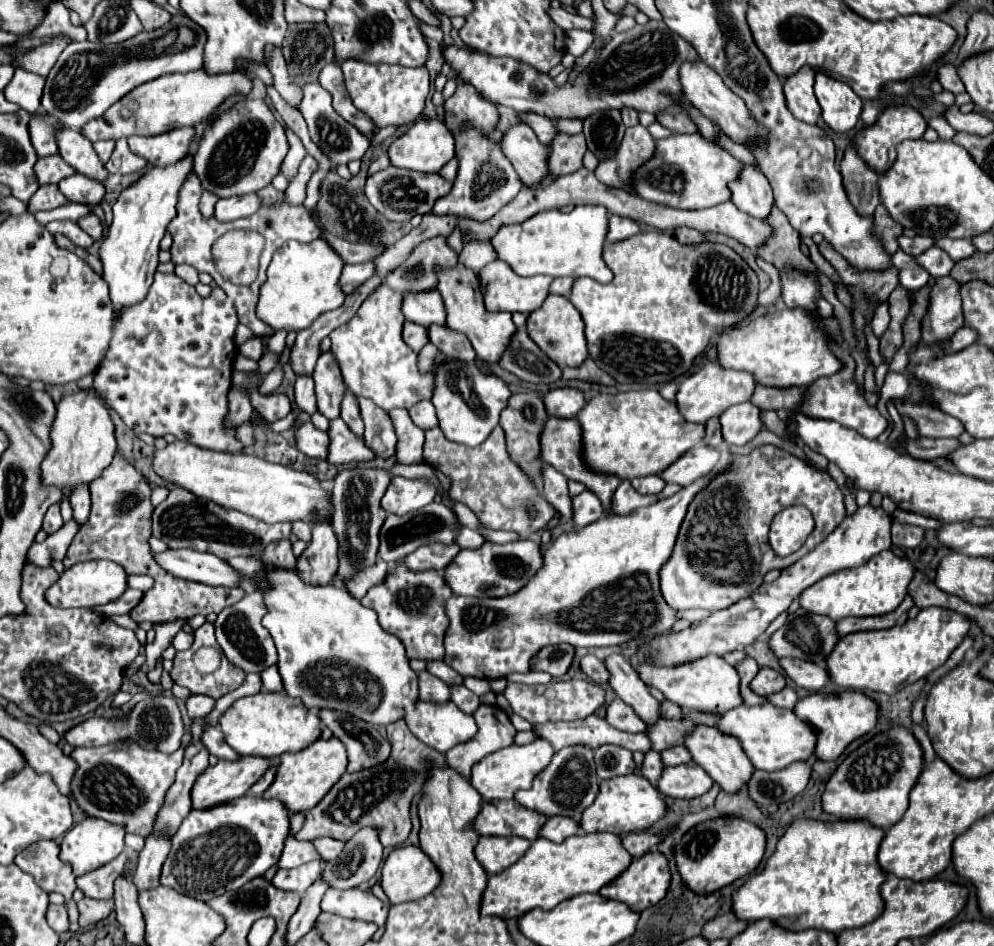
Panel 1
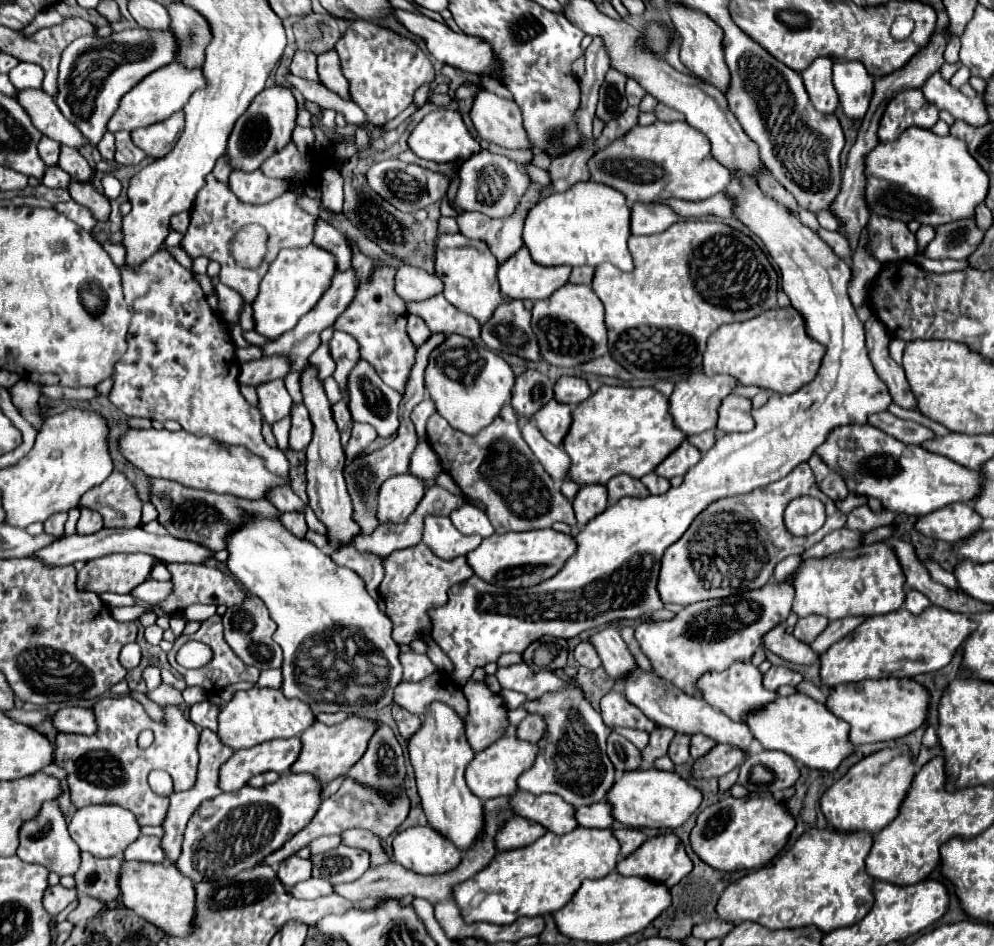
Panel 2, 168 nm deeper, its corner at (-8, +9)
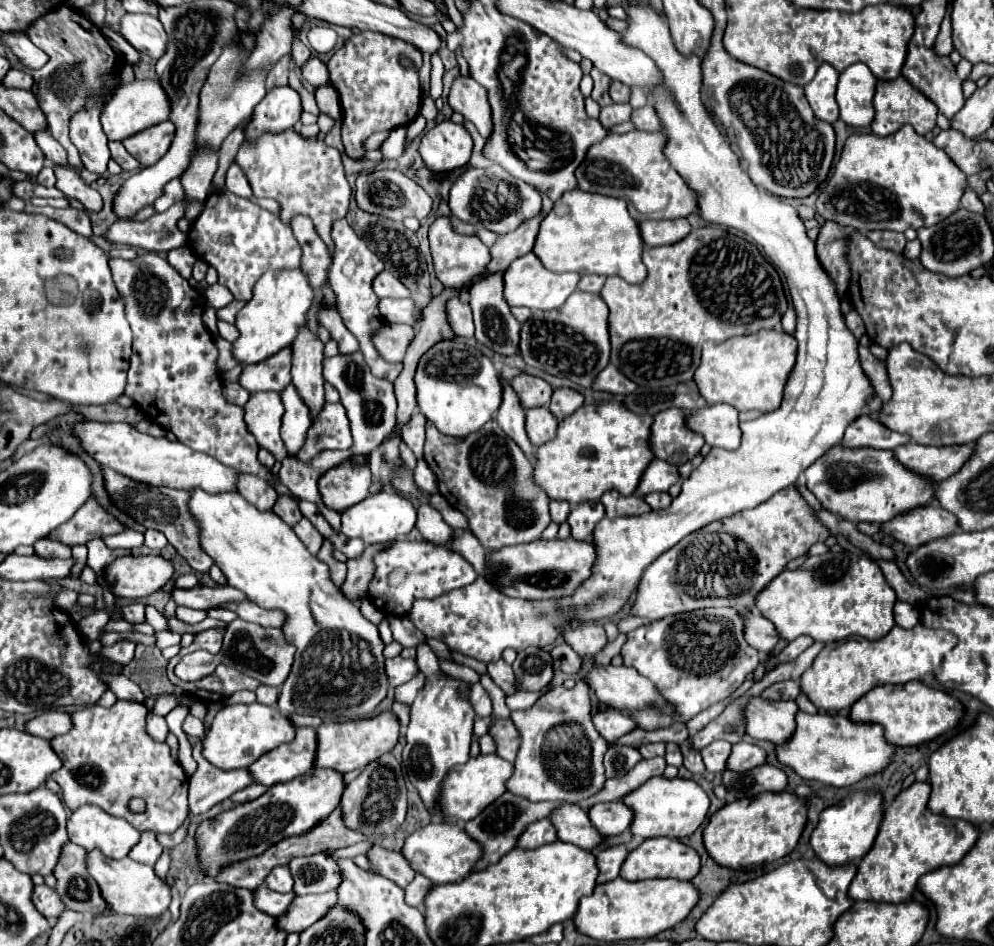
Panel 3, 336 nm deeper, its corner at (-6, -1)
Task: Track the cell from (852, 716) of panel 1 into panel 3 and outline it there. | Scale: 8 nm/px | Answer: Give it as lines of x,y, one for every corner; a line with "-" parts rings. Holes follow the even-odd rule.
921,681
905,683
905,685
889,685
889,687
875,687
869,695
863,695
853,703
849,719
853,723
877,723
885,729
885,741
891,745
907,747
927,743
933,737
953,729
963,715
963,705
949,693
941,689
927,687

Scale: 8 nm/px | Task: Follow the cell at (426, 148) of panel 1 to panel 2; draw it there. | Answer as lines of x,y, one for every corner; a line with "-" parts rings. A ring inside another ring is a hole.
435,109
429,115
425,115
423,121
413,129
413,133
409,137
409,147
421,159
429,159
429,161
435,161
435,163
469,159
471,155
481,151
479,143
473,139
467,125
463,123
463,117
453,109

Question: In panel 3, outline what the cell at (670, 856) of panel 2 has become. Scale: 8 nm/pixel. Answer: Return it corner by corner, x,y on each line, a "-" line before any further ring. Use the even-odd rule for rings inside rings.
645,839
637,849
629,853
629,859
621,867
621,877
625,881
643,881
643,879
691,881
697,873
699,873
699,855
677,839

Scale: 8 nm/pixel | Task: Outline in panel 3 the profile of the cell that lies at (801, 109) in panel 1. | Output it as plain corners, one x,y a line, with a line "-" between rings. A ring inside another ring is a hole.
823,63
817,69
815,79
805,85
805,97
811,109
815,111
817,119
827,123
835,123
839,119
839,107
835,101
837,79
839,79
839,73
831,65

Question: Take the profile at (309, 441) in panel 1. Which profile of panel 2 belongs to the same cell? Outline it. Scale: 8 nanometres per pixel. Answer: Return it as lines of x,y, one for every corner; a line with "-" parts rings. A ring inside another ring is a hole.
303,403
291,407
291,431
289,431
289,449
303,451
313,435
313,423

